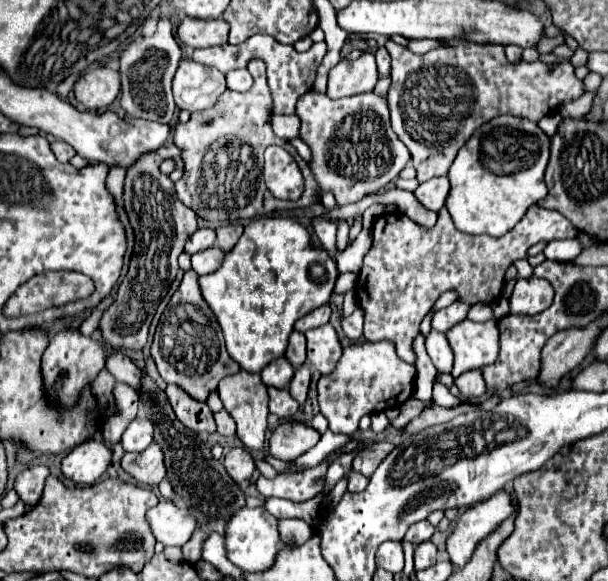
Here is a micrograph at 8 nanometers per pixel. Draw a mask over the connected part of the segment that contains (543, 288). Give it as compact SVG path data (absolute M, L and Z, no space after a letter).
M536 276L518 280L510 296L510 312L528 314L528 316L540 314L552 304L552 298L554 298L554 290L546 280Z

